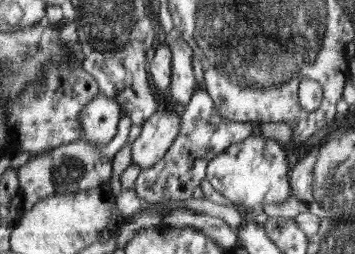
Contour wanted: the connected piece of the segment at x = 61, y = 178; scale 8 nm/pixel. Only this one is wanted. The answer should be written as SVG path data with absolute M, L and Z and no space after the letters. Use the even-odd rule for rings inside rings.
M123 116L118 124L118 134L104 146L93 146L86 141L78 140L52 149L50 153L35 155L26 165L23 164L22 167L19 167L18 182L23 193L23 207L20 211L20 217L27 214L45 197L100 188L105 181L109 181L113 173L113 158L128 141L130 129L133 129L130 116Z

